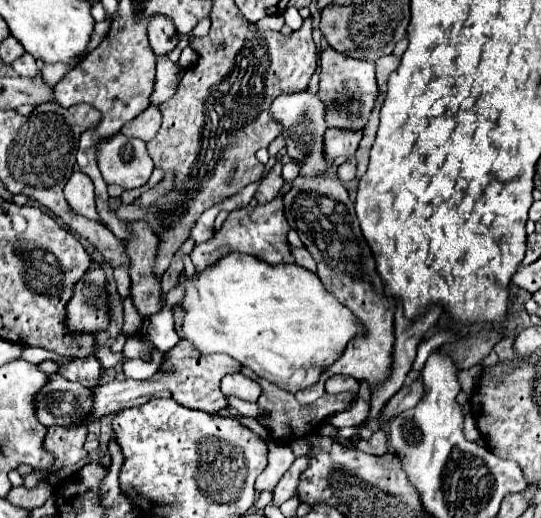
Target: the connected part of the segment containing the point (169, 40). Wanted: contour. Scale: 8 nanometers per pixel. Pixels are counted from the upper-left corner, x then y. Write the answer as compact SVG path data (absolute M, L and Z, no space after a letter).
M152 16L150 26L148 26L148 38L150 38L150 46L154 50L154 56L168 56L176 44L176 28L172 24L170 18L166 16Z

